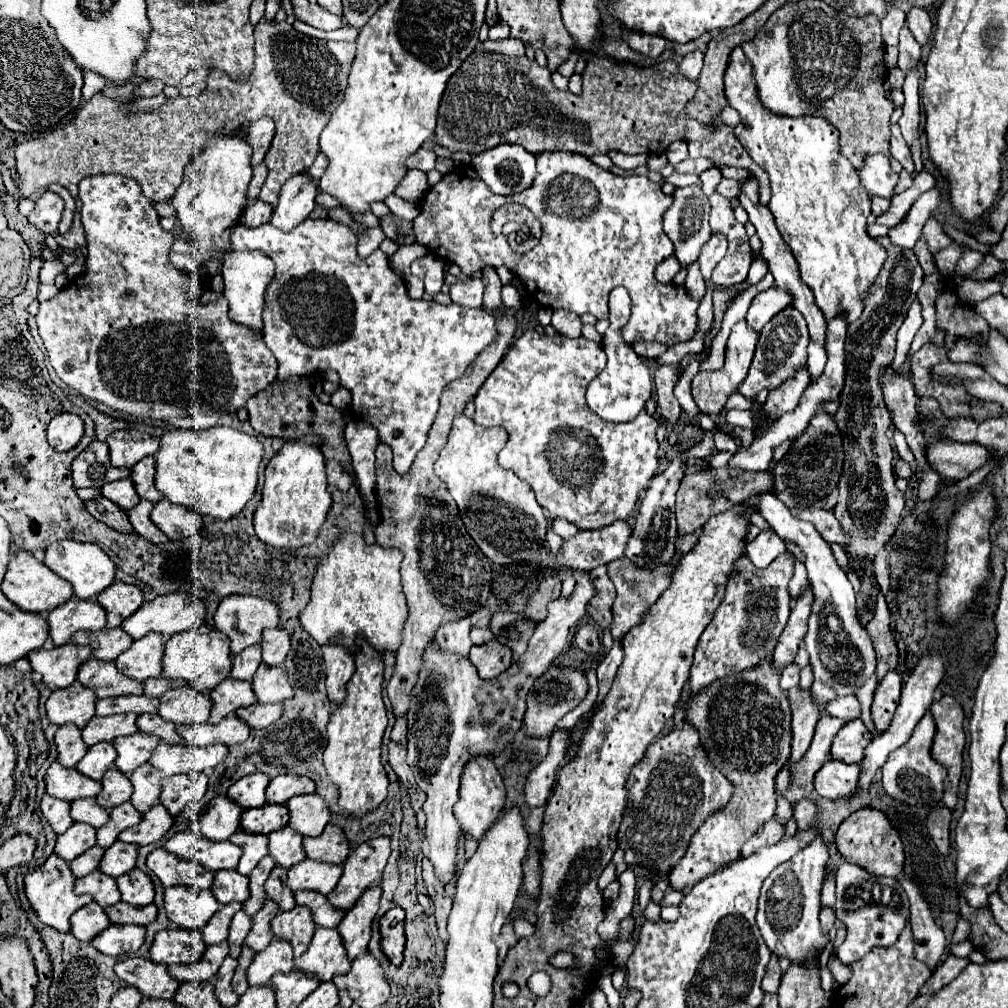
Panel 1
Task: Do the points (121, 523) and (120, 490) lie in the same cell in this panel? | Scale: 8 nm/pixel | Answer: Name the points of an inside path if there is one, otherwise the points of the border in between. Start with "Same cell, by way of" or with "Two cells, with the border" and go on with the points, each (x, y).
Two cells, with the border (101, 495), (104, 496), (104, 498), (107, 498), (108, 500), (114, 502), (114, 504), (117, 504), (120, 508), (123, 508), (128, 513)

